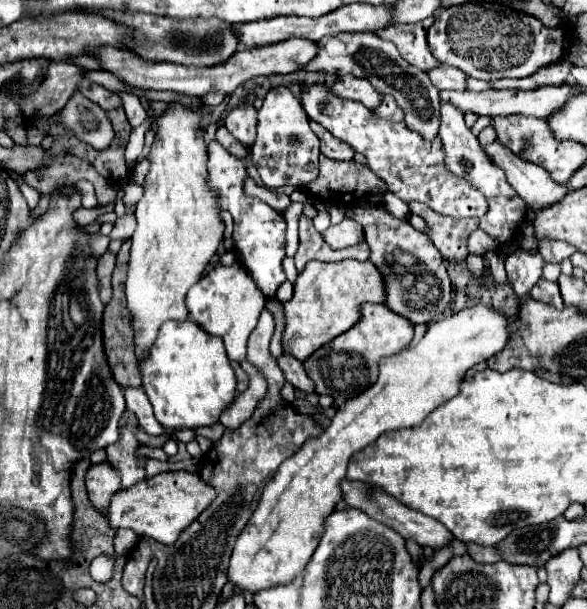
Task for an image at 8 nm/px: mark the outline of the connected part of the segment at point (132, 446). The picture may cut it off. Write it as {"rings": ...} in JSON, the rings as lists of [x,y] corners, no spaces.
{"rings":[[[125,411],[121,417],[121,439],[115,445],[109,445],[107,451],[107,461],[113,469],[119,471],[121,475],[121,489],[129,489],[137,485],[141,479],[145,479],[145,461],[143,457],[137,457],[135,451],[139,447],[137,439],[133,437],[137,429],[137,417],[131,411]]]}

